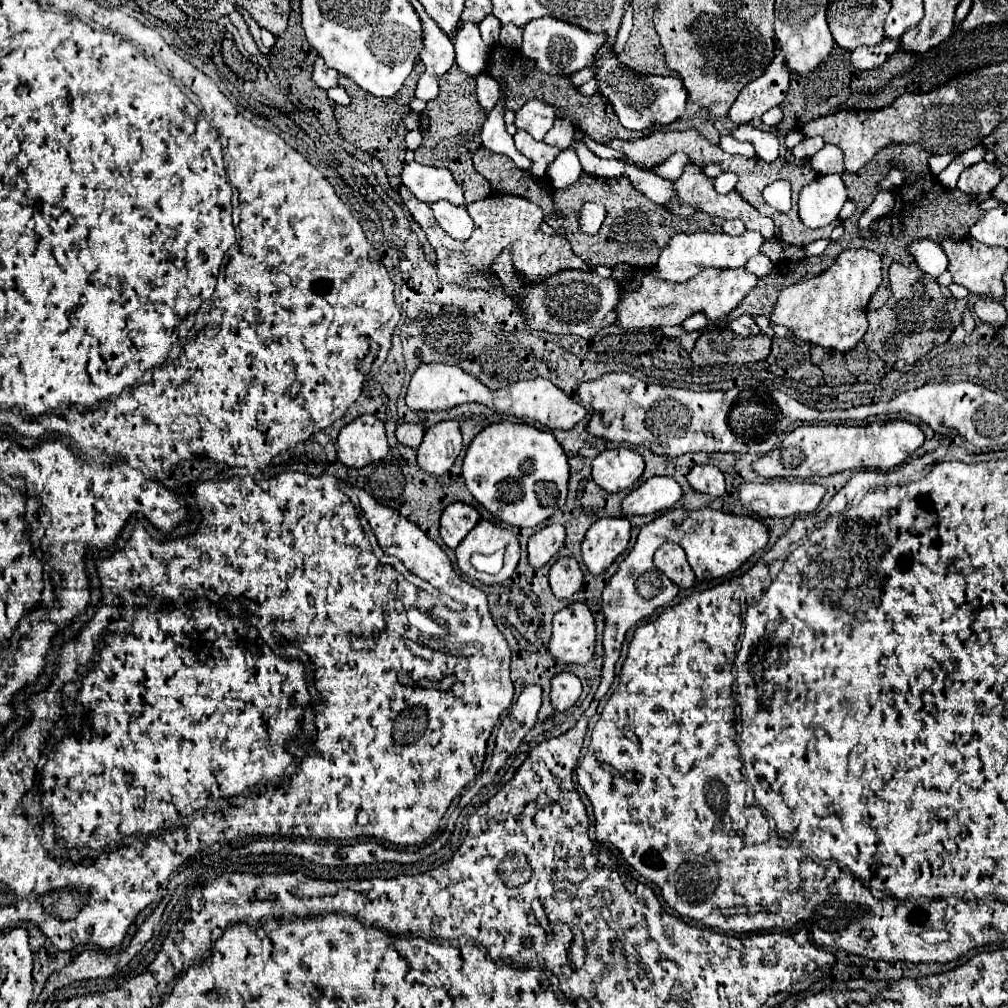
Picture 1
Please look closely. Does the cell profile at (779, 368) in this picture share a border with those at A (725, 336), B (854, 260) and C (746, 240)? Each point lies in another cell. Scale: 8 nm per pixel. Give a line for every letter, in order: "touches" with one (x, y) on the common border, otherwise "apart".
A: touches (770, 349)
B: touches (799, 337)
C: apart

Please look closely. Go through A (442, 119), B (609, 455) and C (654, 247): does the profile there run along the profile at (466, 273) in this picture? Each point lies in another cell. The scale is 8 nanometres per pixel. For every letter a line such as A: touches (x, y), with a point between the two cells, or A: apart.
A: touches (480, 199)
B: apart
C: touches (573, 250)

